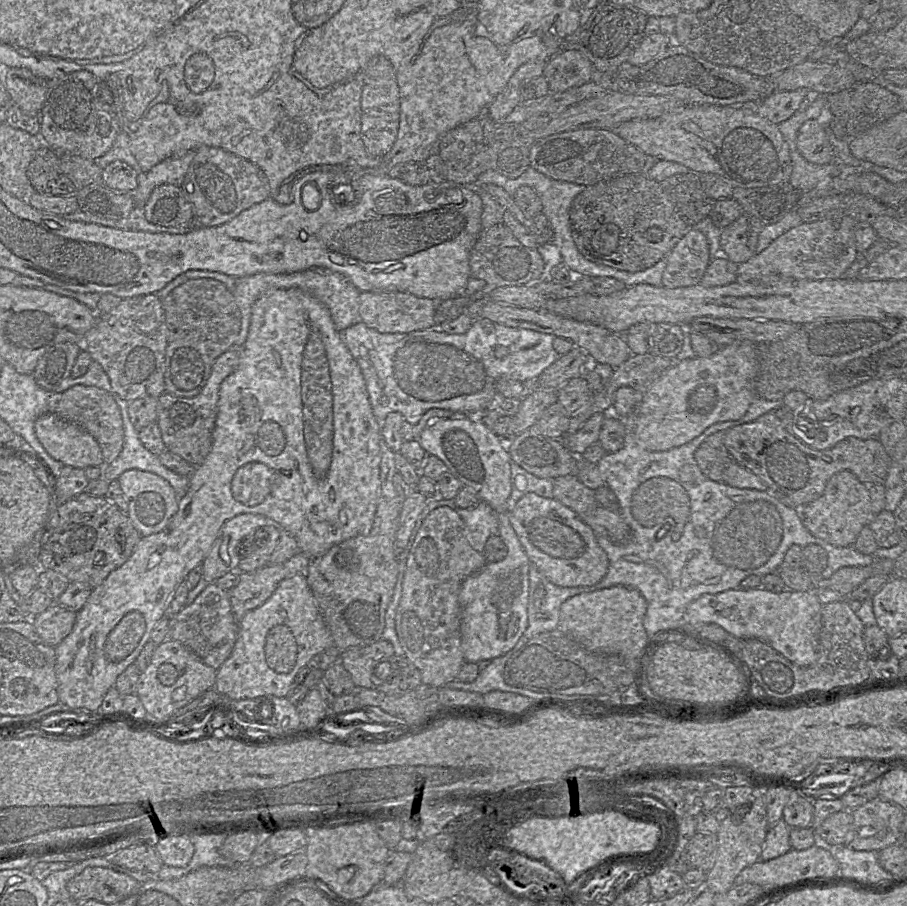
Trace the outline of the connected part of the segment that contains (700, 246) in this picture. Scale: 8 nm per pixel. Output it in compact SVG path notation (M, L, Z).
M690 229L669 253L662 285L678 288L701 283L711 259L706 236L697 229Z

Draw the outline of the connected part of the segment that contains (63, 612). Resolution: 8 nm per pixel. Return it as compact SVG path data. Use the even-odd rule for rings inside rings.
M54 602L44 612L30 619L43 642L55 647L71 633L76 617L77 612Z

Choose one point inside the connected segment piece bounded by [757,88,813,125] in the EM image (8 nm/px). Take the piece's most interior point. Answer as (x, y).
(781, 105)

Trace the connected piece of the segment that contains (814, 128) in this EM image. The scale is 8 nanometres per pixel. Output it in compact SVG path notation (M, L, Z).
M809 119L800 127L797 149L807 161L814 164L828 164L836 161L832 145L817 119Z

